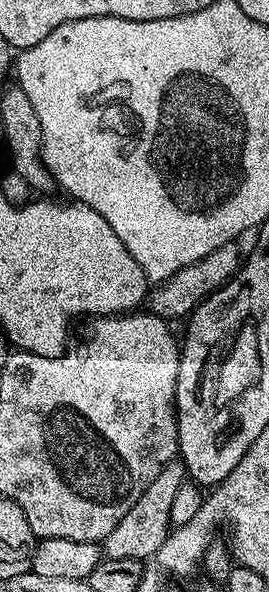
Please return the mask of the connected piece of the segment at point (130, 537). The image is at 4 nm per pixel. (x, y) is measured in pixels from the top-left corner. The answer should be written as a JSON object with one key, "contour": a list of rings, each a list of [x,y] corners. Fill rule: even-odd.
{"contour":[[[180,460],[167,462],[170,463],[163,470],[161,467],[151,478],[148,488],[144,488],[140,500],[136,500],[136,504],[132,504],[132,508],[128,508],[124,520],[120,520],[120,524],[116,524],[116,528],[112,528],[112,532],[108,532],[108,536],[102,539],[100,545],[105,557],[112,560],[142,562],[153,559],[160,544],[164,544],[164,540],[172,529],[170,517],[172,516],[172,503],[176,497],[176,492],[188,482],[186,465],[183,462]]]}

